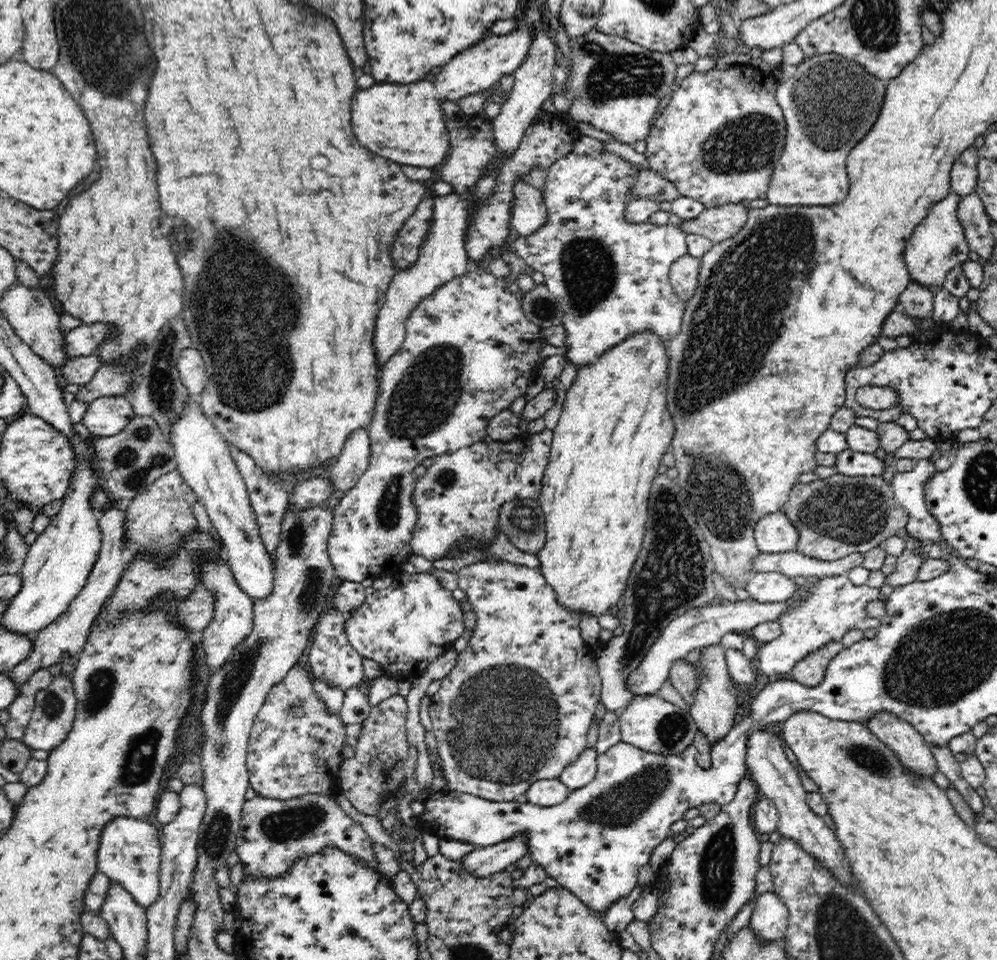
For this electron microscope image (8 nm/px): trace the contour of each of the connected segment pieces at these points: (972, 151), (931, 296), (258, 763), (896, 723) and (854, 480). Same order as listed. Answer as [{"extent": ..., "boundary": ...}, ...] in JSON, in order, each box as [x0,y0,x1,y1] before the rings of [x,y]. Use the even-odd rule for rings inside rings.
[{"extent":[950,145,979,198],"boundary":[[[972,145],[959,154],[950,172],[951,193],[958,194],[961,198],[975,193],[978,183],[978,153],[979,149]]]},{"extent":[899,280,938,318],"boundary":[[[911,280],[899,297],[902,301],[901,311],[911,318],[924,318],[924,316],[932,315],[938,291],[938,288],[935,290],[934,287],[924,286]]]},{"extent":[247,661,346,800],"boundary":[[[304,661],[298,663],[294,668],[292,668],[289,674],[278,683],[273,686],[268,693],[266,702],[262,706],[261,710],[254,717],[253,729],[251,735],[249,736],[249,746],[247,748],[247,770],[249,771],[249,786],[251,786],[258,796],[264,798],[271,798],[276,800],[286,800],[290,798],[298,798],[304,794],[326,794],[328,796],[335,796],[335,789],[339,786],[339,773],[341,772],[341,764],[344,760],[342,755],[342,744],[346,743],[346,736],[344,735],[344,723],[340,721],[339,714],[336,716],[331,716],[325,712],[324,704],[316,697],[314,689],[312,689],[312,677],[311,672],[305,667]]]},{"extent":[864,711,938,777],"boundary":[[[883,711],[864,723],[874,736],[885,742],[901,758],[902,764],[910,771],[918,771],[920,775],[930,777],[938,771],[925,738],[906,719],[890,711]]]},{"extent":[780,473,908,562],"boundary":[[[835,473],[828,478],[817,478],[810,483],[796,482],[788,494],[786,504],[780,510],[792,521],[792,525],[798,531],[799,542],[794,551],[828,562],[856,553],[866,554],[890,536],[894,536],[900,528],[904,528],[908,520],[908,513],[895,499],[891,484],[880,474],[846,476]]]}]

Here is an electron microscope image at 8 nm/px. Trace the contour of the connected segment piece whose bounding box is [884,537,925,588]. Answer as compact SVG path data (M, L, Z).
M908 537L906 546L906 551L896 558L895 568L884 578L884 584L893 588L910 585L911 582L916 581L917 570L925 561L914 553L914 548L920 548L920 543L916 543L912 537Z

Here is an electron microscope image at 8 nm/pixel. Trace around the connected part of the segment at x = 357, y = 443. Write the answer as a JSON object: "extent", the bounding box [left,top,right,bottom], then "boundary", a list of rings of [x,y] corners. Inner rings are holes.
{"extent":[324,426,371,509],"boundary":[[[362,426],[354,430],[345,440],[341,452],[336,457],[333,469],[325,476],[331,478],[333,495],[324,502],[327,508],[334,509],[343,494],[356,484],[368,468],[371,455],[369,428]]]}

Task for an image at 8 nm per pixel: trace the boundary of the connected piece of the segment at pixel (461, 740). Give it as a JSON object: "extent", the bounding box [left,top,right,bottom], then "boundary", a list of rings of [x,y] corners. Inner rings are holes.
{"extent":[430,561,601,802],"boundary":[[[478,561],[470,564],[457,573],[460,590],[467,596],[467,601],[476,615],[476,623],[472,630],[468,646],[462,654],[458,654],[456,666],[448,676],[441,680],[441,686],[431,696],[430,717],[432,731],[437,740],[437,752],[443,767],[446,788],[464,794],[471,794],[494,802],[512,802],[527,788],[540,780],[559,780],[565,768],[572,764],[586,748],[586,735],[592,722],[601,694],[601,677],[592,647],[581,636],[578,615],[570,615],[564,607],[558,605],[554,589],[546,583],[538,568],[521,566],[507,561]]]}

